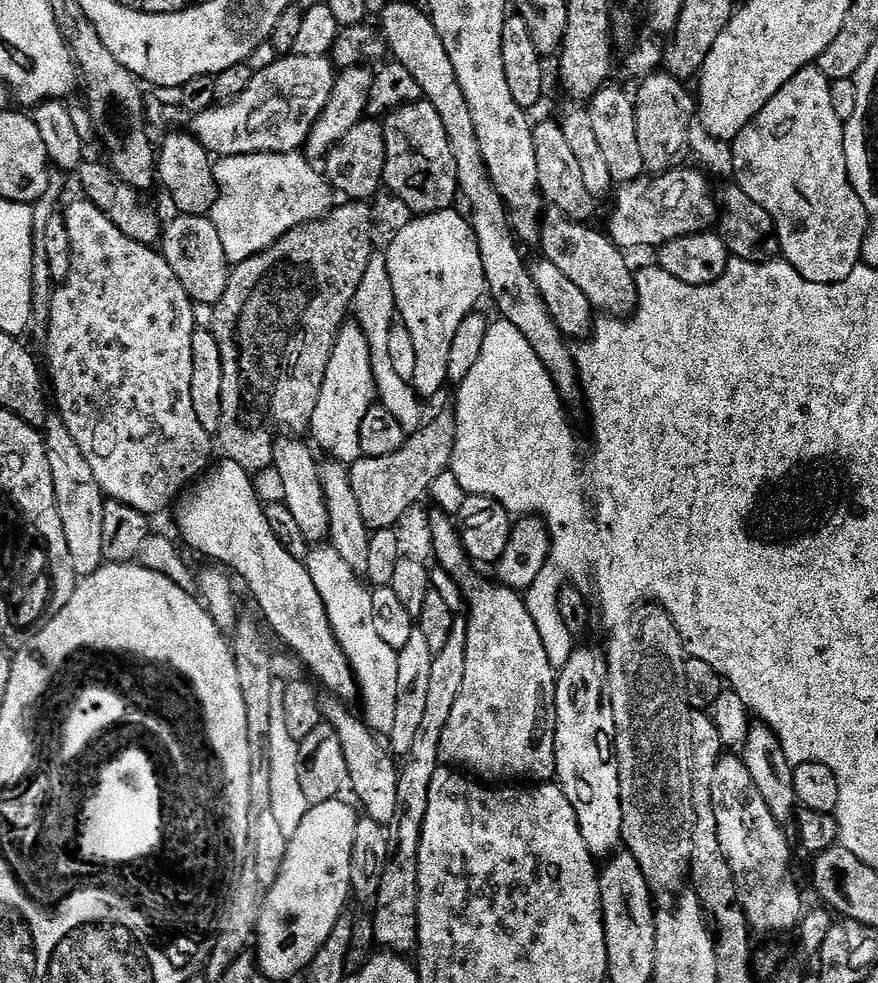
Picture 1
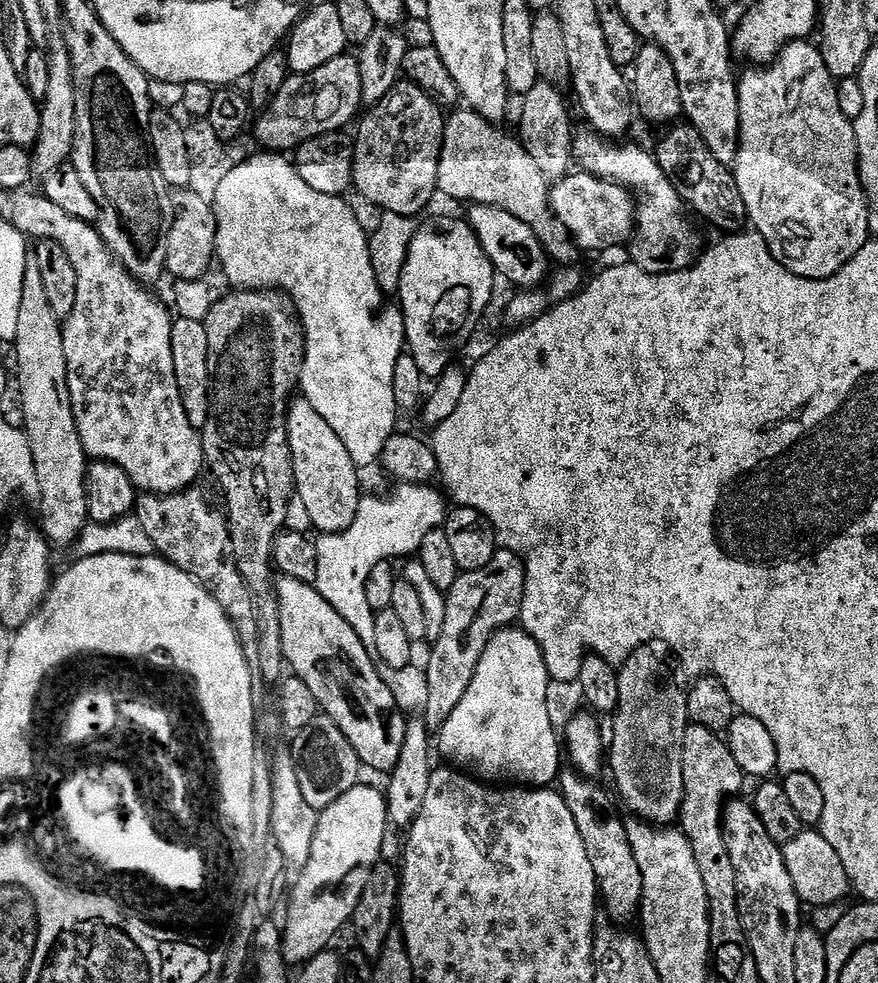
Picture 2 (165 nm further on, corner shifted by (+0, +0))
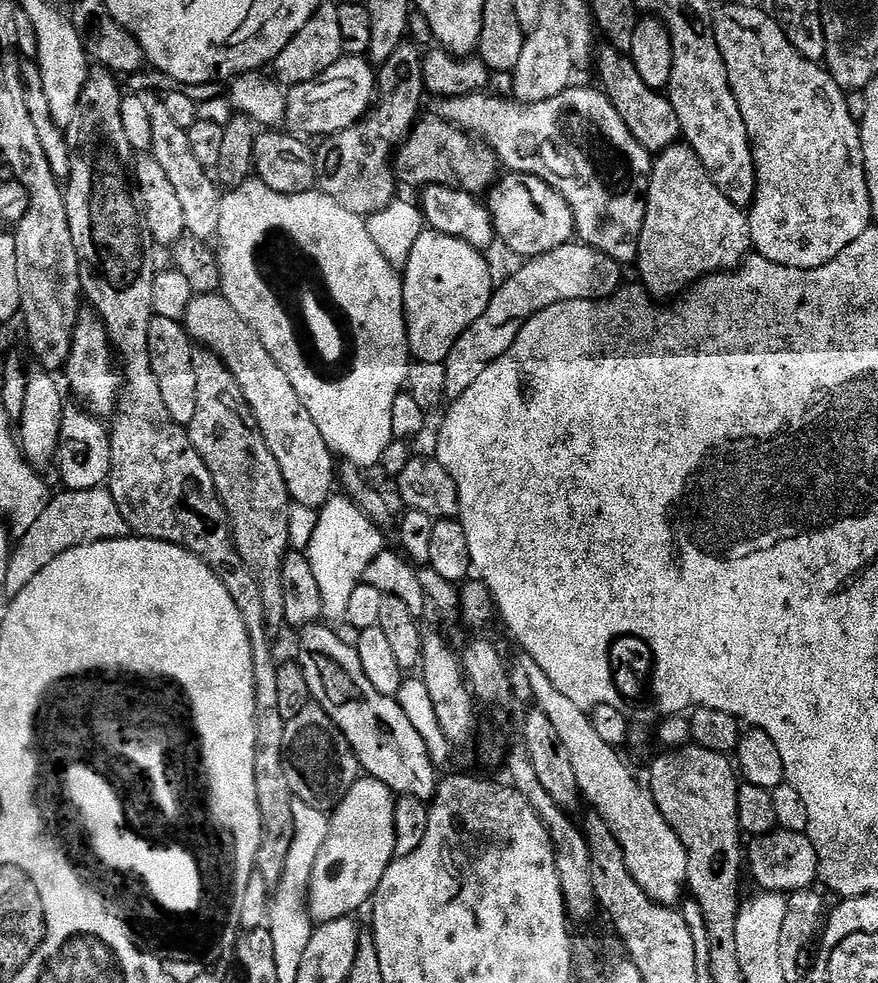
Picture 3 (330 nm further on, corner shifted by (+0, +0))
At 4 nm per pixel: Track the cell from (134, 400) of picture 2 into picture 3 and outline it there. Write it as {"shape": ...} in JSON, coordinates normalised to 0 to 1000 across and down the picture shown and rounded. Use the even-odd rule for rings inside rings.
{"shape":[[[92,316],[91,327],[87,330],[82,359],[75,371],[76,378],[83,397],[97,407],[92,408],[101,419],[123,425],[133,418],[139,404],[139,378],[130,361],[130,351],[123,334],[108,316]]]}

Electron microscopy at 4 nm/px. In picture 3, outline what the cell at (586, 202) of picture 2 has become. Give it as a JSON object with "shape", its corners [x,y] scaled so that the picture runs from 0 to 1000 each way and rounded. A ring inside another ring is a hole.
{"shape":[[[598,175],[575,178],[555,196],[554,207],[568,245],[591,262],[626,258],[626,254],[636,254],[636,250],[653,247],[657,239],[656,223],[642,198],[612,179],[601,179]]]}

